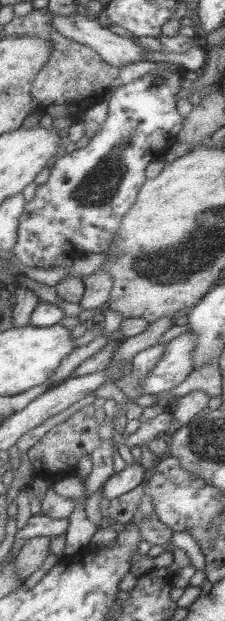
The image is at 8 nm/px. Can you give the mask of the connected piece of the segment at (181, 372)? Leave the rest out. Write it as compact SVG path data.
M187 330L166 343L164 353L150 373L140 381L143 394L160 395L180 384L192 372L192 351L196 336Z

